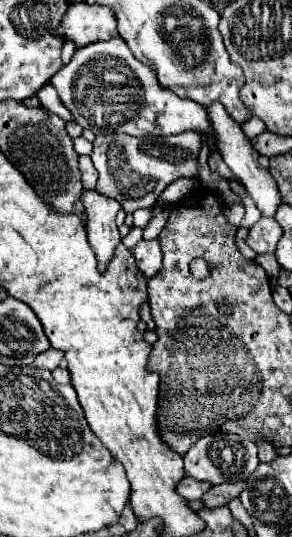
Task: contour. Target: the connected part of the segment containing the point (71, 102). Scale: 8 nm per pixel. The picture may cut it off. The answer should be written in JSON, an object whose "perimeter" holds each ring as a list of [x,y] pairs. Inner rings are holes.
{"perimeter":[[[110,38],[104,42],[92,42],[74,52],[70,64],[66,64],[50,84],[56,88],[62,104],[72,112],[74,120],[92,130],[94,134],[130,134],[130,136],[172,136],[186,130],[198,130],[209,138],[208,165],[212,172],[233,180],[233,174],[220,153],[213,148],[210,120],[204,106],[180,98],[156,80],[156,72],[136,60],[122,38]]]}

